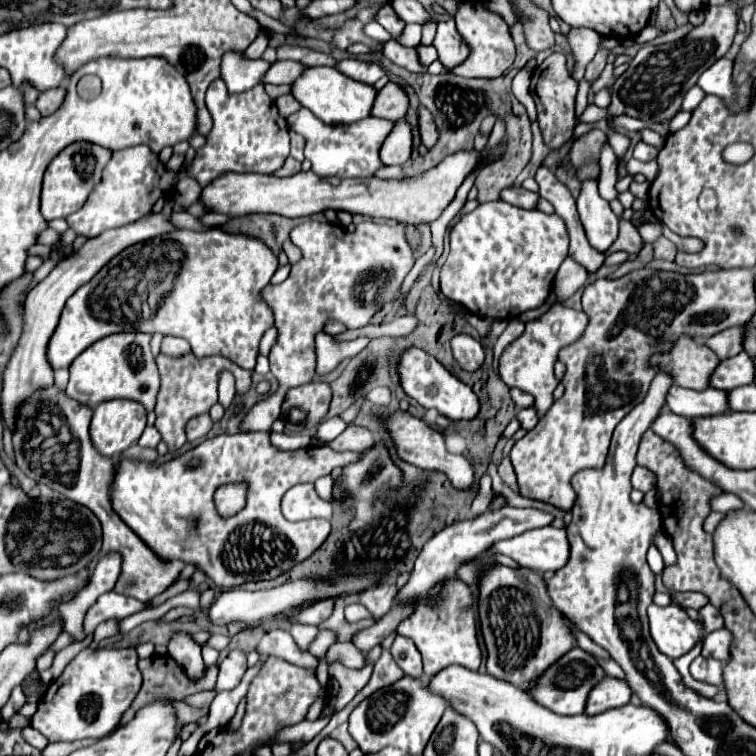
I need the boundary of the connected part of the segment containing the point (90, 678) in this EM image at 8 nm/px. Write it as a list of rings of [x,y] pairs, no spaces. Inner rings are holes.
[[[135,648],[91,652],[81,650],[61,672],[57,680],[47,686],[39,708],[31,718],[31,726],[39,730],[49,742],[75,742],[83,738],[103,738],[117,728],[123,712],[135,700],[141,688],[141,672],[137,668]]]

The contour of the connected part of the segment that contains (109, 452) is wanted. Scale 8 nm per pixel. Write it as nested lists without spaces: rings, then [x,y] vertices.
[[[107,400],[93,410],[91,442],[107,458],[125,452],[145,430],[145,410],[133,400]]]

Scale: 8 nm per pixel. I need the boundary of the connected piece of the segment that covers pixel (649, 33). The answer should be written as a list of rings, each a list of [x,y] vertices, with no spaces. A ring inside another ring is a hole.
[[[649,24],[639,33],[637,36],[635,36],[635,41],[638,44],[646,44],[653,39],[655,39],[658,35],[660,35],[662,31],[655,26],[649,26]]]

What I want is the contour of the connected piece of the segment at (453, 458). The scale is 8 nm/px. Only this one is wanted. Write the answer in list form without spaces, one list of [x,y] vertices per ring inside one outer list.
[[[407,412],[391,414],[389,416],[389,430],[391,430],[393,442],[397,446],[397,452],[399,452],[399,456],[405,462],[411,462],[411,464],[415,464],[419,468],[425,468],[425,470],[437,470],[437,472],[447,474],[447,478],[451,480],[451,484],[457,490],[473,490],[475,488],[475,474],[473,474],[471,462],[465,456],[447,452],[445,440],[443,440],[443,434],[441,432],[429,428],[423,420],[415,418],[415,416],[407,414]]]

